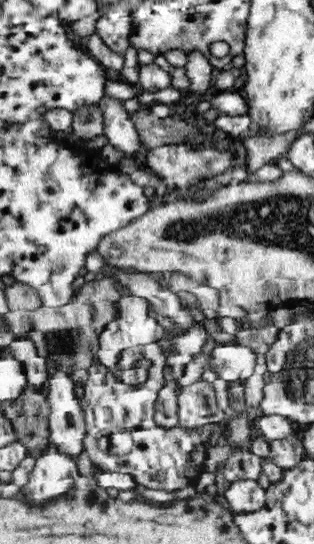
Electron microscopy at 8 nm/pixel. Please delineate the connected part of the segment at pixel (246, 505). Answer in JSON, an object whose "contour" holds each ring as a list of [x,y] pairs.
{"contour":[[[241,478],[230,483],[224,497],[232,509],[258,510],[264,504],[265,489],[253,478]]]}

